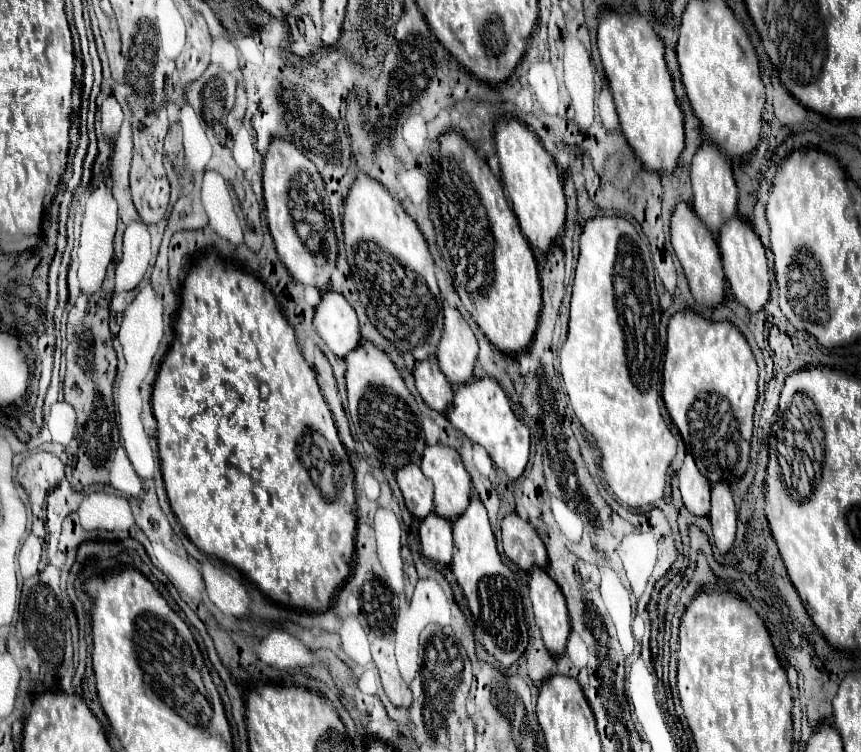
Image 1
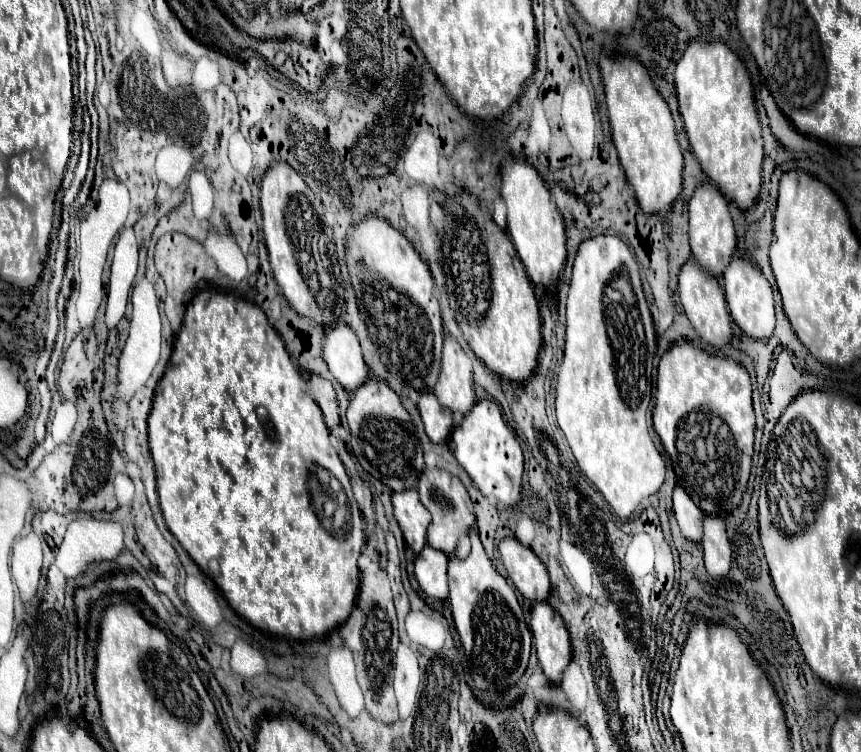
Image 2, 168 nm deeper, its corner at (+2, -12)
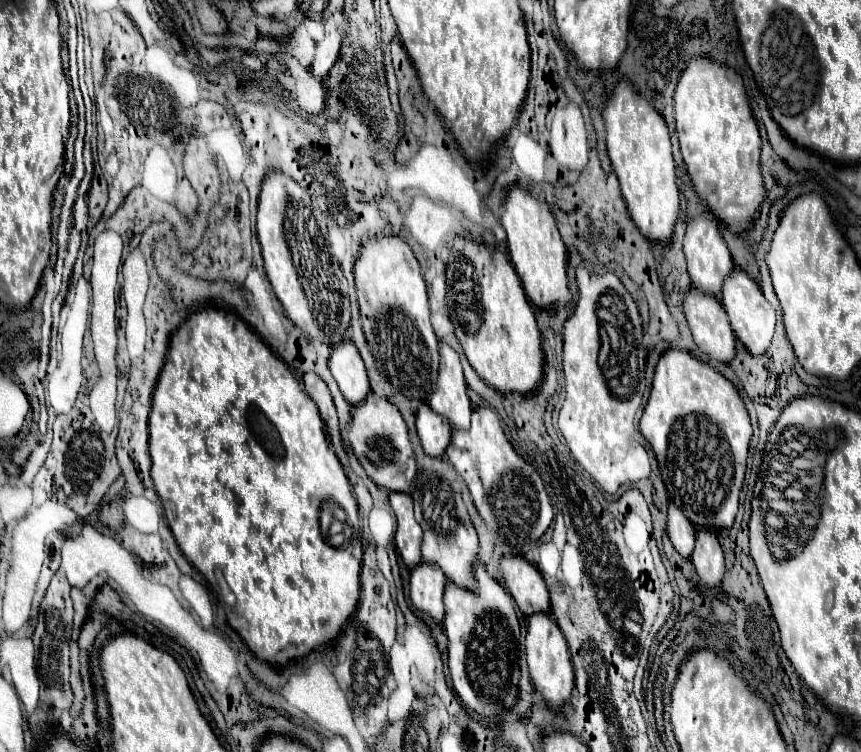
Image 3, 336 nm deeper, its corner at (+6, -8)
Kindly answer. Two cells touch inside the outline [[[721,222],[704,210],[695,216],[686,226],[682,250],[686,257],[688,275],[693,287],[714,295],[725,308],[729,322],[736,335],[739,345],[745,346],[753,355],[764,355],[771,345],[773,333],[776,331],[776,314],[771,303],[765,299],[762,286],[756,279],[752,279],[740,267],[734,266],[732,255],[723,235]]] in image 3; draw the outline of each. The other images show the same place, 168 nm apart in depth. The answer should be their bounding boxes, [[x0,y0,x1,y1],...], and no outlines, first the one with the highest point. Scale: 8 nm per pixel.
[[682,210,734,298],[719,266,776,355]]

